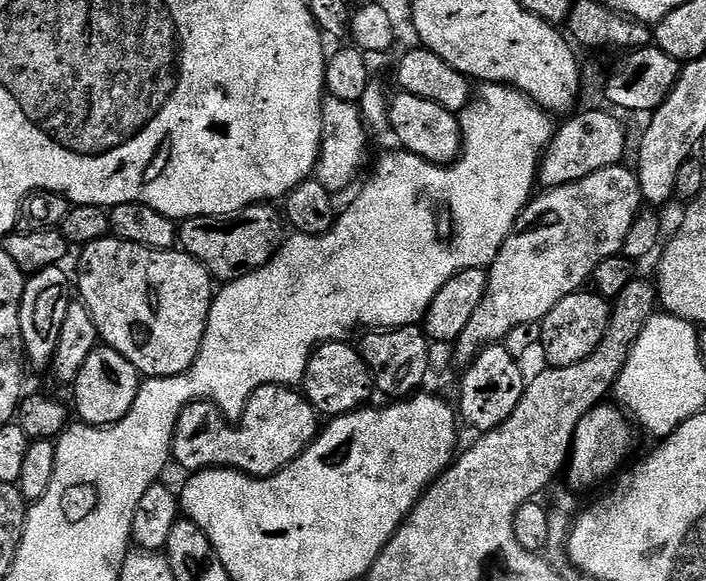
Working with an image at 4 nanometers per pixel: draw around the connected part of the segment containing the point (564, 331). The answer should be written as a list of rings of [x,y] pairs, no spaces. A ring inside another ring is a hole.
[[[581,290],[564,296],[550,314],[540,321],[539,347],[544,348],[547,363],[554,368],[574,366],[574,362],[582,362],[582,358],[590,358],[594,350],[598,350],[598,342],[602,342],[602,334],[606,334],[606,326],[612,313],[611,303],[595,290]]]

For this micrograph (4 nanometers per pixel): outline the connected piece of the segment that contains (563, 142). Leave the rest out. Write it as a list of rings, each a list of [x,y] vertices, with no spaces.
[[[580,112],[569,115],[564,125],[557,127],[552,133],[552,140],[540,160],[538,184],[547,190],[566,186],[570,182],[578,182],[590,174],[603,168],[621,163],[628,148],[628,132],[619,120],[619,115],[608,112]]]

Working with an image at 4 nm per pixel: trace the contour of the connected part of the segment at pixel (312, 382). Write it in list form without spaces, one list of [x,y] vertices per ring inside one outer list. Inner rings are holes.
[[[344,340],[321,343],[308,359],[302,392],[317,413],[328,418],[344,416],[348,412],[355,412],[356,409],[365,407],[371,401],[368,399],[374,396],[374,385],[370,370],[360,357],[359,347],[352,345],[351,348]]]

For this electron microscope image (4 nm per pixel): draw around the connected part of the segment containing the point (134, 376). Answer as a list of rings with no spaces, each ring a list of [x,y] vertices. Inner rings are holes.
[[[97,346],[90,354],[90,358],[86,358],[86,363],[82,365],[82,370],[77,374],[75,383],[80,384],[80,389],[76,392],[76,408],[74,404],[74,412],[76,412],[81,421],[98,428],[106,428],[113,424],[117,424],[122,418],[126,418],[126,414],[130,414],[130,406],[134,406],[134,398],[138,398],[138,390],[142,383],[140,371],[130,362],[126,362],[126,358],[122,358],[122,354],[118,354],[118,350],[107,346]]]

